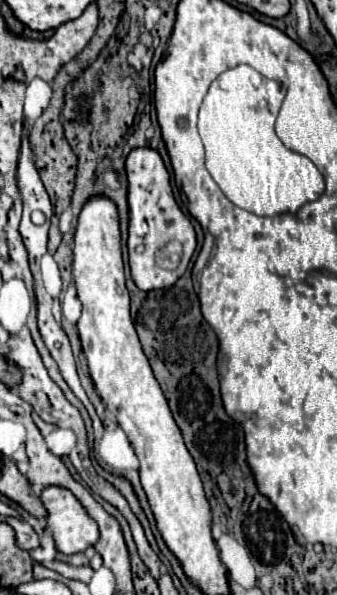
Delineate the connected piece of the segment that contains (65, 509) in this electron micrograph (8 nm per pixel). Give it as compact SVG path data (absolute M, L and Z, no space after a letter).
M49 486L41 492L41 502L47 510L45 530L51 534L57 552L79 554L97 542L97 524L69 490Z

